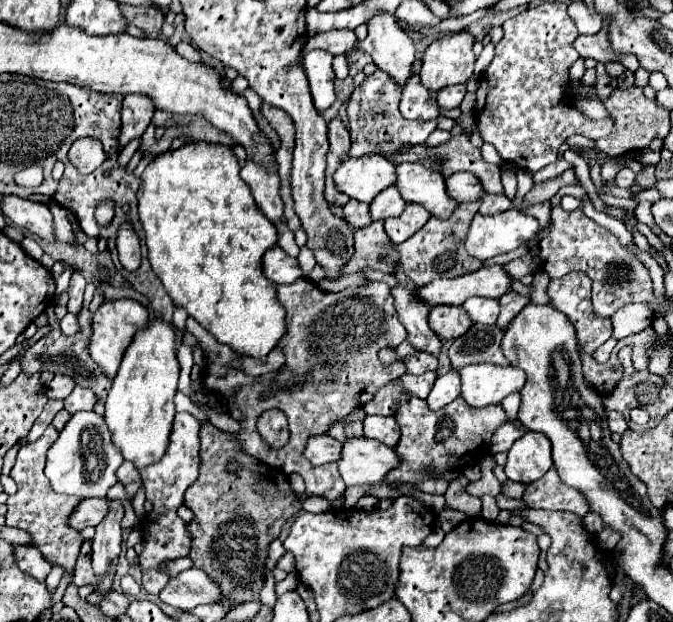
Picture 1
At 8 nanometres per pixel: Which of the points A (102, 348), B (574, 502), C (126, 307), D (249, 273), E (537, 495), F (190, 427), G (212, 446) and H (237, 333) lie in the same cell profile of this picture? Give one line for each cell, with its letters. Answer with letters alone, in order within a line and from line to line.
A C
B E
D H
F
G

